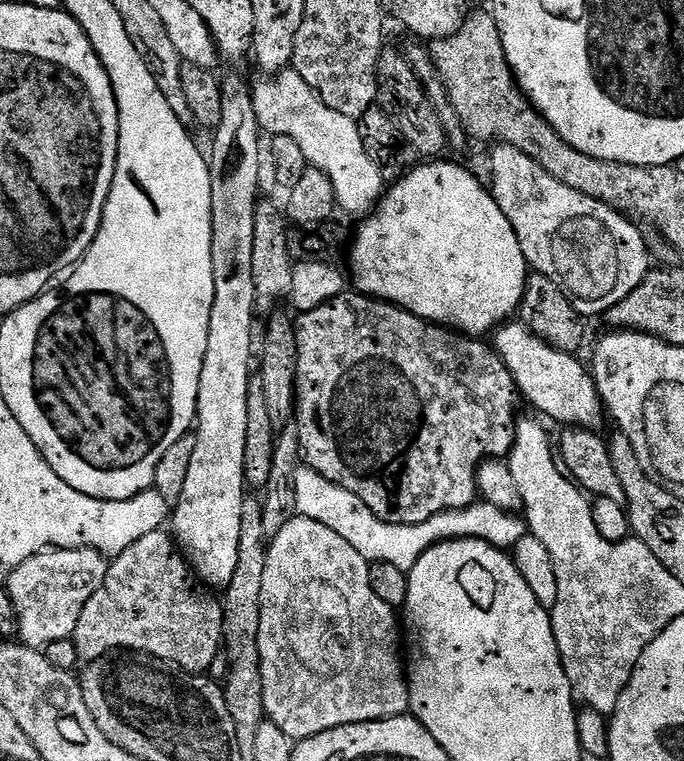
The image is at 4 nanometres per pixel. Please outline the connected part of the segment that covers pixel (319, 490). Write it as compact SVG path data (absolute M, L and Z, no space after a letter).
M300 466L296 470L294 489L296 515L322 522L322 526L330 526L334 534L346 538L346 542L350 542L350 546L354 546L354 550L358 550L358 554L365 556L369 562L398 566L398 570L406 573L412 571L412 567L418 562L418 558L422 558L422 554L426 554L426 550L430 550L442 540L474 538L495 548L510 550L526 535L525 521L519 515L498 510L498 506L483 502L434 514L434 518L426 522L387 524L372 513L370 506L366 506L366 502L362 502L358 494L350 494L350 490L322 478L322 474L307 466Z

